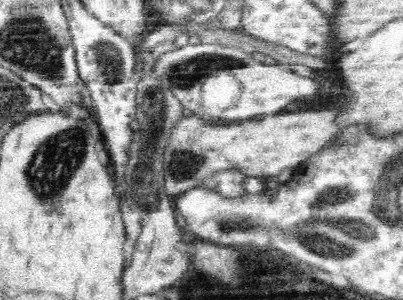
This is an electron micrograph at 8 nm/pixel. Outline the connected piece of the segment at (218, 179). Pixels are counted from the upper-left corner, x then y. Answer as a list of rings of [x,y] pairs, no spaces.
[[[229,168],[229,170],[219,170],[216,174],[208,176],[196,188],[203,188],[206,191],[221,194],[227,199],[245,198],[249,196],[245,189],[247,180],[244,170]]]

